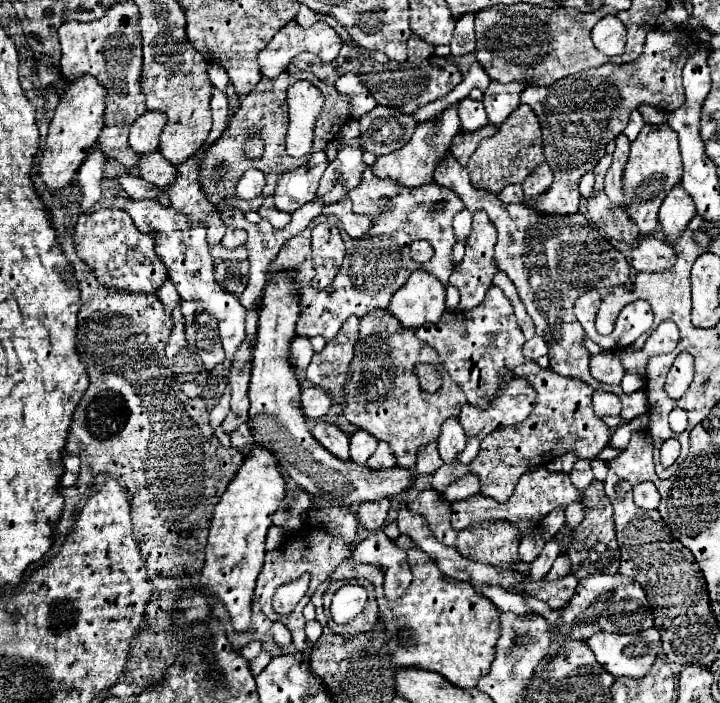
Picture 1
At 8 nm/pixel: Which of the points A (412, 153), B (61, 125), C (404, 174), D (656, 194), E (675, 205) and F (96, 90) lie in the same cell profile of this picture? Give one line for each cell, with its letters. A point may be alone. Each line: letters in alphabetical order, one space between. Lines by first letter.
A C
B F
D
E

